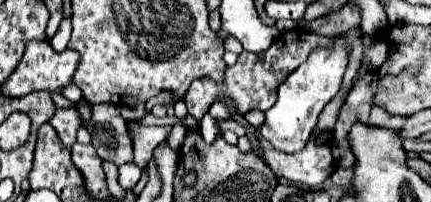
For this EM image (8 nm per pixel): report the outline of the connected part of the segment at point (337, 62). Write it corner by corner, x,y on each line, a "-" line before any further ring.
338,37
332,47
316,49
298,69
294,69
280,83
278,99
266,111
266,119
258,129
260,137
278,151
284,153
302,151
308,145
314,129
318,127
318,115
330,103
330,99
340,91
346,65
348,65
348,51
342,37

